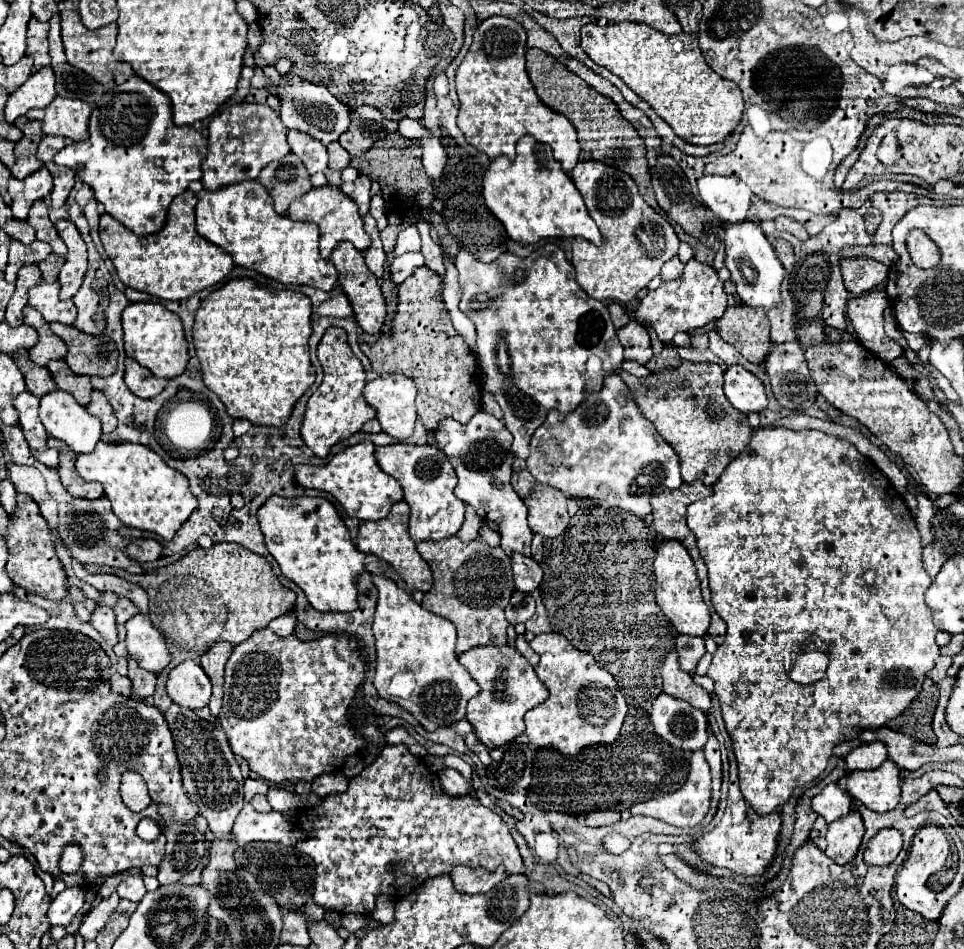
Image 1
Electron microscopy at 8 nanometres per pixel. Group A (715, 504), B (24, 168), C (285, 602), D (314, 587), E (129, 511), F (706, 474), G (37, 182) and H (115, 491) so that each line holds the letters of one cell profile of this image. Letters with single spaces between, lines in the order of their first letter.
A
B
C
D
E H
F
G

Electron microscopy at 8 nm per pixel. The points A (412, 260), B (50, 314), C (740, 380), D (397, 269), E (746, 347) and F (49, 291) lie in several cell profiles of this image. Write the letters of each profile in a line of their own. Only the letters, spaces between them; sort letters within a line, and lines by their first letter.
A D
B F
C
E

